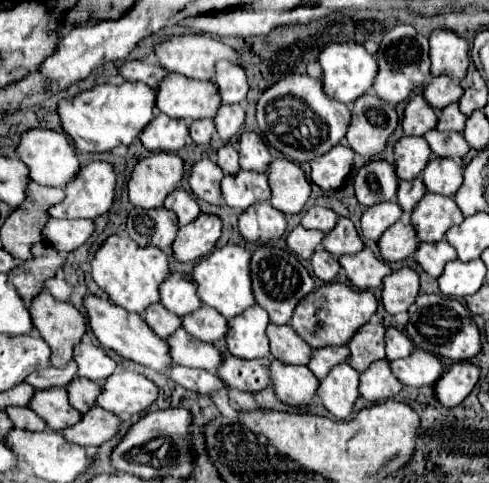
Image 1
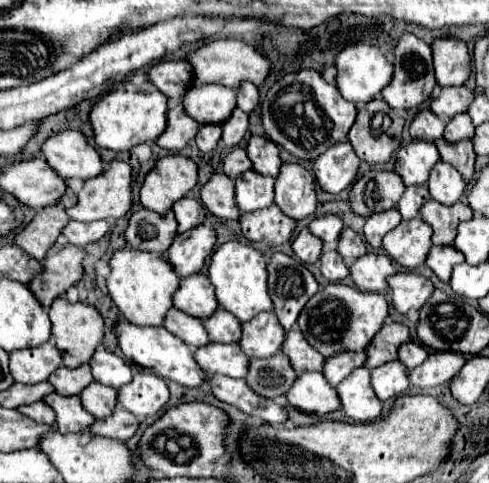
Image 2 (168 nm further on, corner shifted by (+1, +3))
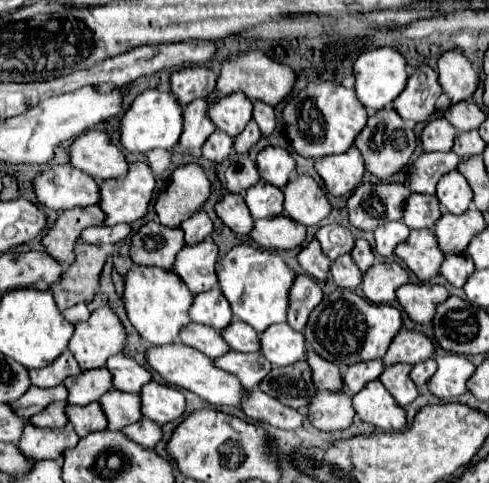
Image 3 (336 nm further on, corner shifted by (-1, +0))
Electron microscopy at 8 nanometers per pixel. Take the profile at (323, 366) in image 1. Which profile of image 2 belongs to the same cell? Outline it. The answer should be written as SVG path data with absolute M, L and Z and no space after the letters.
M339 351L331 357L325 359L323 365L323 375L325 379L335 387L339 385L339 381L343 381L343 377L347 377L347 373L351 373L353 367L361 367L363 365L363 351Z

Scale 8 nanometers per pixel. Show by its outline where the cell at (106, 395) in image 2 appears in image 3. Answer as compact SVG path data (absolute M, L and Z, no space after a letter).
M113 390L113 392L107 392L99 402L105 408L109 430L121 430L143 418L139 394L127 394L127 392Z

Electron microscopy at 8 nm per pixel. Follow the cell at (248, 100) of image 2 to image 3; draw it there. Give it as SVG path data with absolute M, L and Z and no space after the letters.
M253 102L253 120L259 124L263 136L271 136L275 126L277 126L277 118L275 118L275 108L269 104L261 104L261 102Z

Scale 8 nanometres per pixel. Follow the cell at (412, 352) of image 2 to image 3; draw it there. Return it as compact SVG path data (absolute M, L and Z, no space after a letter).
M427 360L425 364L415 364L411 370L411 380L415 382L417 388L425 388L429 378L435 374L437 370L437 362L435 360Z

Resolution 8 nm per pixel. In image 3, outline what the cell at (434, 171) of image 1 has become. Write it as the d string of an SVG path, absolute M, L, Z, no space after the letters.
M453 170L439 180L437 198L451 214L463 214L473 202L473 190L467 178L461 172Z

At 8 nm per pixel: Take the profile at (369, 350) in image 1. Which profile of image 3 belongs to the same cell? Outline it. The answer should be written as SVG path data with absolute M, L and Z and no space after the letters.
M401 330L393 338L393 344L389 346L389 352L383 356L383 364L385 366L393 366L397 362L419 364L419 362L425 362L425 360L433 358L435 350L437 348L435 348L433 340L429 340L425 334Z

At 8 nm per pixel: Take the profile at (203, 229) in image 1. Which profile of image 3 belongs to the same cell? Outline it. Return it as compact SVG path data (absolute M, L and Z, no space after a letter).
M209 238L201 244L185 246L177 254L175 272L183 278L189 292L195 296L211 290L217 284L215 264L217 264L217 246Z

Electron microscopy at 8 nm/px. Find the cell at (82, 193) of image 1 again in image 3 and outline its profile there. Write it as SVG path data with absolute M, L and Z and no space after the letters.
M133 162L127 176L101 182L101 210L107 214L105 224L141 220L155 192L155 174L147 162Z

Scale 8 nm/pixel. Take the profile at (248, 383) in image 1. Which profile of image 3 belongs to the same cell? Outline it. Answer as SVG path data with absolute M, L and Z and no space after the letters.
M307 362L291 364L291 366L273 366L269 376L261 382L261 390L281 404L299 410L301 414L307 412L317 388L311 378L311 368Z

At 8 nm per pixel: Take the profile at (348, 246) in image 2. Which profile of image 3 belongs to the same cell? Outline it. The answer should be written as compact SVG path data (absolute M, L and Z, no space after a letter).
M359 238L359 240L355 242L355 248L353 248L351 256L353 256L353 260L355 260L355 264L359 266L361 272L367 272L367 270L375 264L375 254L373 254L369 242L363 240L363 238Z

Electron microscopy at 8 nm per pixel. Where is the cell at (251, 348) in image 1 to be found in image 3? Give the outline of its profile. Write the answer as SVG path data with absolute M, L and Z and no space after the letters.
M273 324L261 334L261 352L275 366L307 360L305 336L289 328L289 324Z

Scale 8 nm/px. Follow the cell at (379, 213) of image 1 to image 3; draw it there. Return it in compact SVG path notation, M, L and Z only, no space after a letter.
M399 220L399 222L389 222L389 224L383 224L381 228L377 228L375 232L375 250L389 258L393 256L393 250L397 244L401 244L403 240L407 240L409 236L409 228L405 228L405 224Z

